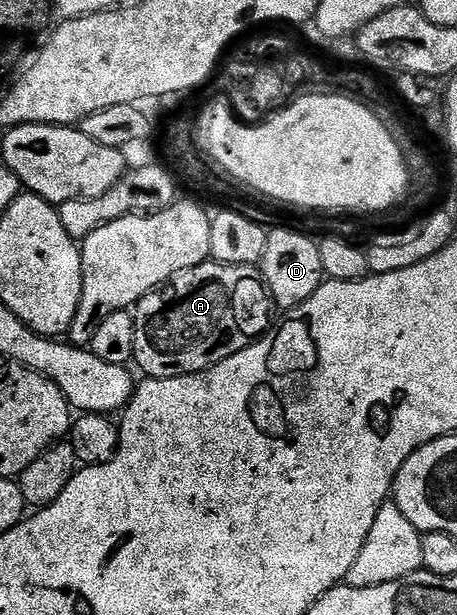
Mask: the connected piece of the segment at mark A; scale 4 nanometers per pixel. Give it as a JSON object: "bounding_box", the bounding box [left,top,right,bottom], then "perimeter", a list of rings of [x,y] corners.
{"bounding_box":[132,262,271,380],"perimeter":[[[206,262],[186,272],[180,272],[156,292],[147,293],[132,309],[135,322],[132,363],[138,364],[145,371],[146,377],[155,380],[207,370],[223,362],[223,358],[239,354],[239,350],[264,336],[271,327],[269,308],[271,309],[271,297],[256,267],[247,264]]]}

